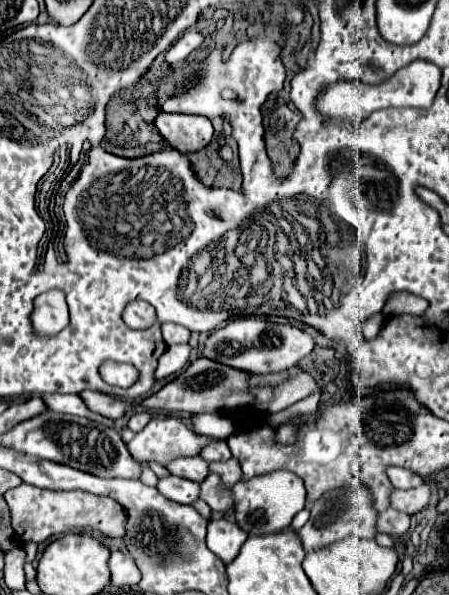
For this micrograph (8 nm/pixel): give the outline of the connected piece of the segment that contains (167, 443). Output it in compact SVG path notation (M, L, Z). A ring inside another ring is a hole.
M163 415L153 417L149 425L139 431L131 443L127 443L127 447L135 461L157 461L167 465L177 457L197 455L205 443L209 443L209 437L195 435L175 415Z

